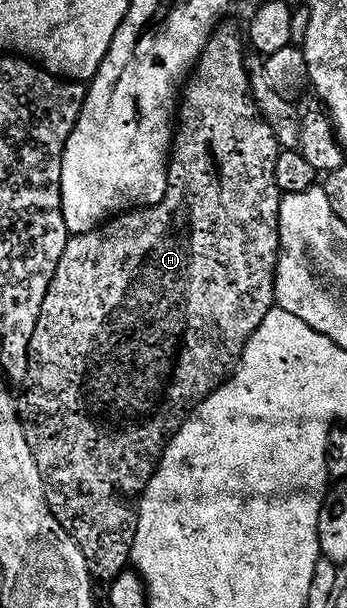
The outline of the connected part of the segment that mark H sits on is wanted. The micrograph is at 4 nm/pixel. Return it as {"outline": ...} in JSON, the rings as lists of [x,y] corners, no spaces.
{"outline":[[[221,23],[217,25],[212,37],[206,43],[206,47],[202,51],[199,61],[196,63],[195,69],[192,70],[191,80],[187,82],[186,88],[182,93],[182,100],[178,105],[178,128],[174,133],[174,152],[170,157],[168,167],[168,193],[162,199],[162,203],[153,205],[151,209],[141,209],[131,213],[123,214],[119,217],[112,218],[111,221],[100,226],[99,229],[92,233],[83,233],[81,237],[72,237],[69,240],[66,251],[62,255],[62,259],[58,263],[58,271],[54,275],[54,279],[50,283],[50,287],[46,291],[46,299],[42,303],[41,317],[38,319],[37,330],[34,331],[33,341],[29,347],[29,373],[26,382],[26,390],[24,393],[24,401],[19,402],[20,421],[24,425],[26,431],[26,443],[30,443],[30,451],[34,455],[34,459],[38,463],[38,471],[44,480],[44,494],[48,500],[48,505],[52,509],[53,515],[58,519],[58,523],[62,523],[62,527],[74,539],[74,543],[78,543],[78,547],[82,551],[82,555],[88,564],[88,570],[92,573],[93,578],[97,582],[105,581],[111,583],[117,577],[126,572],[132,560],[132,548],[134,547],[134,539],[136,538],[136,525],[140,521],[138,512],[140,507],[140,498],[144,496],[144,492],[148,489],[150,479],[156,473],[156,466],[164,457],[164,452],[169,443],[174,439],[174,435],[184,426],[186,419],[190,414],[198,408],[199,405],[207,399],[211,393],[217,393],[219,389],[232,379],[232,374],[236,368],[240,366],[240,360],[244,354],[244,348],[249,339],[254,335],[254,331],[262,323],[262,319],[266,319],[268,312],[276,305],[276,264],[280,262],[280,199],[281,191],[276,185],[274,166],[278,163],[278,155],[282,151],[279,143],[276,142],[274,131],[270,129],[263,118],[260,116],[259,107],[252,94],[251,79],[248,77],[248,69],[246,63],[246,37],[236,25],[228,25],[229,23]]]}

